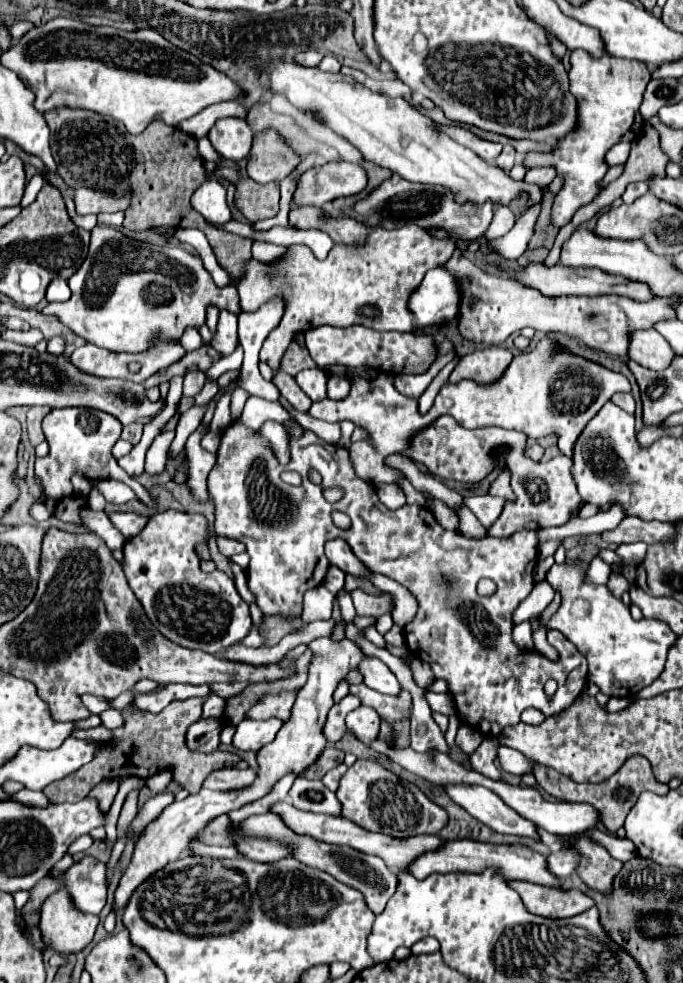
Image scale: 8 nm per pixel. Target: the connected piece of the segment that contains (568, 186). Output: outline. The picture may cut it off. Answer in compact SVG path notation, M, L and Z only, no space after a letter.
M573 50L571 54L571 94L579 98L579 126L573 134L563 138L557 148L549 154L527 154L525 166L555 166L557 174L565 178L563 190L555 196L553 204L553 224L565 226L573 214L583 206L589 204L599 192L599 180L607 172L605 154L607 150L629 136L631 132L643 128L643 118L639 114L639 106L643 100L643 92L647 82L651 80L651 72L647 64L639 60L621 60L611 56L593 58L587 50Z

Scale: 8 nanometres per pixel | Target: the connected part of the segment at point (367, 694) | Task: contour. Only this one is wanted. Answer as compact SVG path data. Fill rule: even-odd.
M353 684L351 692L355 696L361 698L363 706L371 706L379 712L381 718L385 718L389 724L395 720L401 720L403 716L409 716L411 710L411 694L403 692L401 696L393 698L393 696L383 696L371 688L367 688L365 684Z

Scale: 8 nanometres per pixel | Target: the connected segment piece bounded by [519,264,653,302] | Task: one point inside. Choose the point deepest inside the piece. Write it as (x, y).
(558, 281)

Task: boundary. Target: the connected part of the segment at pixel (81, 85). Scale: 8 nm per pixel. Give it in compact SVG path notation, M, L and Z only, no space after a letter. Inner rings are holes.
M55 18L27 32L3 52L1 62L33 90L35 108L41 114L57 106L89 108L121 120L131 134L143 132L153 120L177 126L211 104L243 96L229 76L175 48L151 28L125 32L89 26L75 18Z

